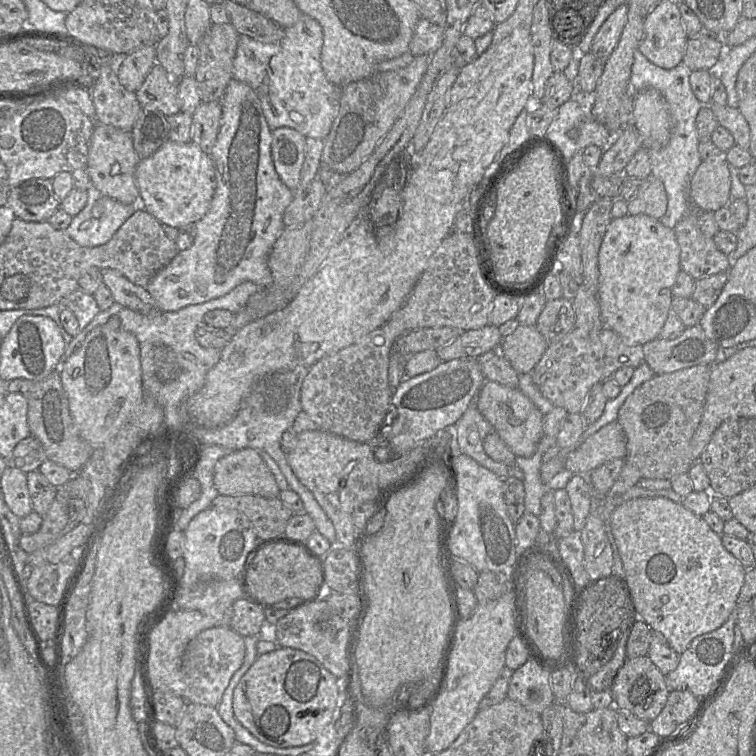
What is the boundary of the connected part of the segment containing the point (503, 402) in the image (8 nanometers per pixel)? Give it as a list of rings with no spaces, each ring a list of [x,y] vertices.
[[[487,380],[477,395],[477,408],[517,457],[531,457],[535,453],[544,435],[544,415],[520,389]]]

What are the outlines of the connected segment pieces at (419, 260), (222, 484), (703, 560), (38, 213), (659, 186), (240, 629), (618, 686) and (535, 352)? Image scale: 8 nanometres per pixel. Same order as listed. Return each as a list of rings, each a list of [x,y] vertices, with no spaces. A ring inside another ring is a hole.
[[[519,25],[499,43],[495,56],[465,98],[446,109],[425,148],[415,152],[413,171],[408,183],[402,187],[397,221],[390,227],[376,228],[368,216],[361,215],[355,219],[317,272],[285,308],[231,332],[230,340],[221,349],[219,362],[207,372],[204,386],[186,400],[186,411],[193,423],[204,428],[225,425],[235,417],[242,400],[259,378],[299,366],[310,367],[320,359],[358,342],[386,322],[406,302],[406,296],[412,292],[430,257],[453,231],[455,217],[462,209],[465,197],[480,182],[495,155],[507,142],[518,115],[531,104],[533,66],[530,25]],[[233,354],[240,355],[238,365],[230,361]]]
[[[253,448],[232,451],[214,467],[214,485],[221,495],[279,497],[275,478],[259,452]]]
[[[640,497],[614,509],[611,528],[637,619],[643,620],[653,632],[661,633],[675,652],[682,654],[695,637],[724,624],[737,606],[747,569],[727,551],[721,534],[715,533],[702,517],[664,497]]]
[[[33,178],[12,187],[6,205],[13,210],[17,218],[44,222],[60,208],[60,203],[51,179]]]
[[[652,175],[646,180],[646,188],[636,199],[628,202],[628,215],[645,214],[660,220],[666,213],[668,203],[664,185]]]
[[[248,594],[233,603],[230,627],[243,637],[258,636],[264,619],[264,608]]]
[[[645,655],[625,660],[613,679],[610,691],[617,710],[627,710],[637,718],[651,722],[663,709],[670,689],[665,675]]]
[[[516,318],[508,327],[499,327],[503,339],[498,351],[508,360],[518,374],[531,373],[534,367],[545,353],[548,343],[536,326],[522,326],[516,322]]]

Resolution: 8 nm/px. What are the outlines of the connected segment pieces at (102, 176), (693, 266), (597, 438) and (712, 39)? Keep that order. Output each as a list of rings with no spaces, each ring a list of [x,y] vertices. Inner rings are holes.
[[[95,123],[90,139],[86,171],[98,191],[125,205],[138,203],[139,189],[136,185],[135,172],[139,162],[140,158],[133,147],[131,132]]]
[[[690,204],[690,208],[688,213],[676,224],[676,226],[673,228],[675,231],[677,243],[680,248],[680,266],[683,271],[688,273],[691,277],[693,277],[695,280],[708,277],[710,275],[722,272],[722,271],[728,271],[731,267],[732,260],[730,259],[730,256],[726,255],[725,253],[721,252],[715,242],[713,237],[706,236],[698,225],[698,212],[704,211],[699,210],[697,207],[695,207],[693,204]]]
[[[613,421],[582,440],[565,458],[565,469],[573,474],[589,474],[607,461],[626,458],[626,435]]]
[[[706,31],[698,36],[691,36],[687,45],[682,62],[691,70],[710,70],[717,62],[721,47],[721,37]]]

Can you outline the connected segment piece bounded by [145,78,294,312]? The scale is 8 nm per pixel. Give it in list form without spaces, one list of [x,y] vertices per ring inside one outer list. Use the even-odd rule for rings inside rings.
[[[232,78],[220,103],[222,115],[219,132],[210,153],[216,175],[216,188],[210,209],[195,223],[196,233],[191,247],[179,251],[145,287],[155,300],[157,309],[162,312],[178,311],[189,305],[223,297],[243,282],[250,281],[259,287],[270,287],[273,283],[268,256],[285,229],[283,216],[294,192],[282,182],[275,170],[271,155],[272,130],[255,91],[249,85]]]

